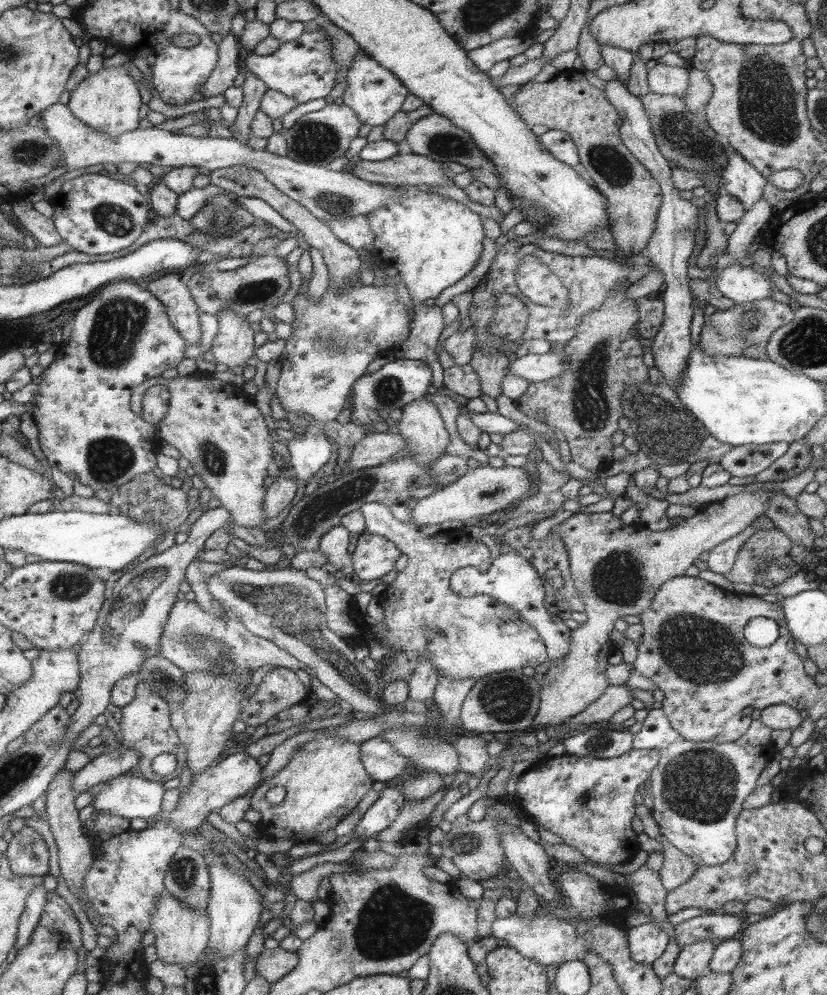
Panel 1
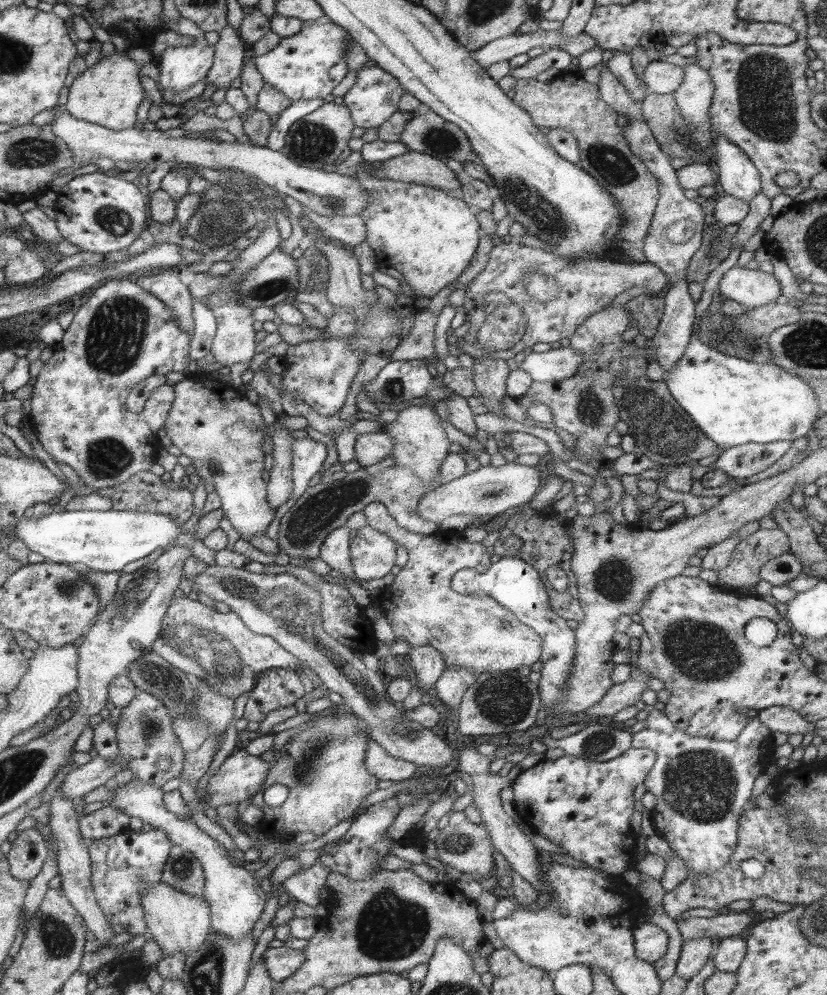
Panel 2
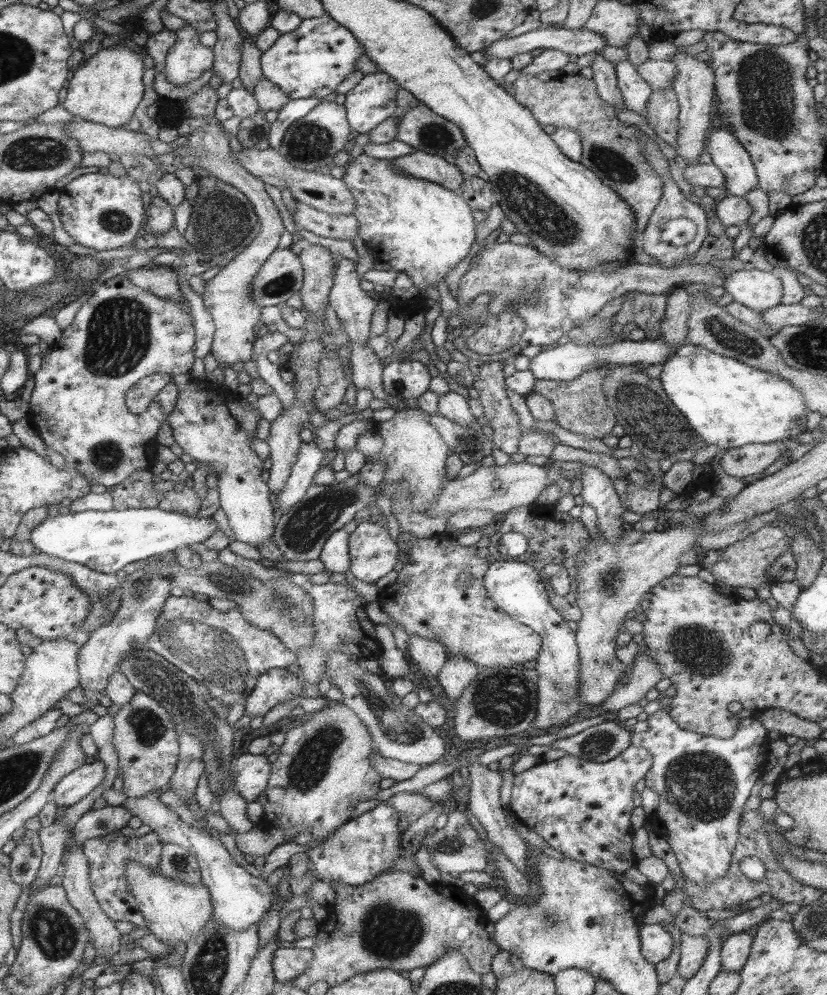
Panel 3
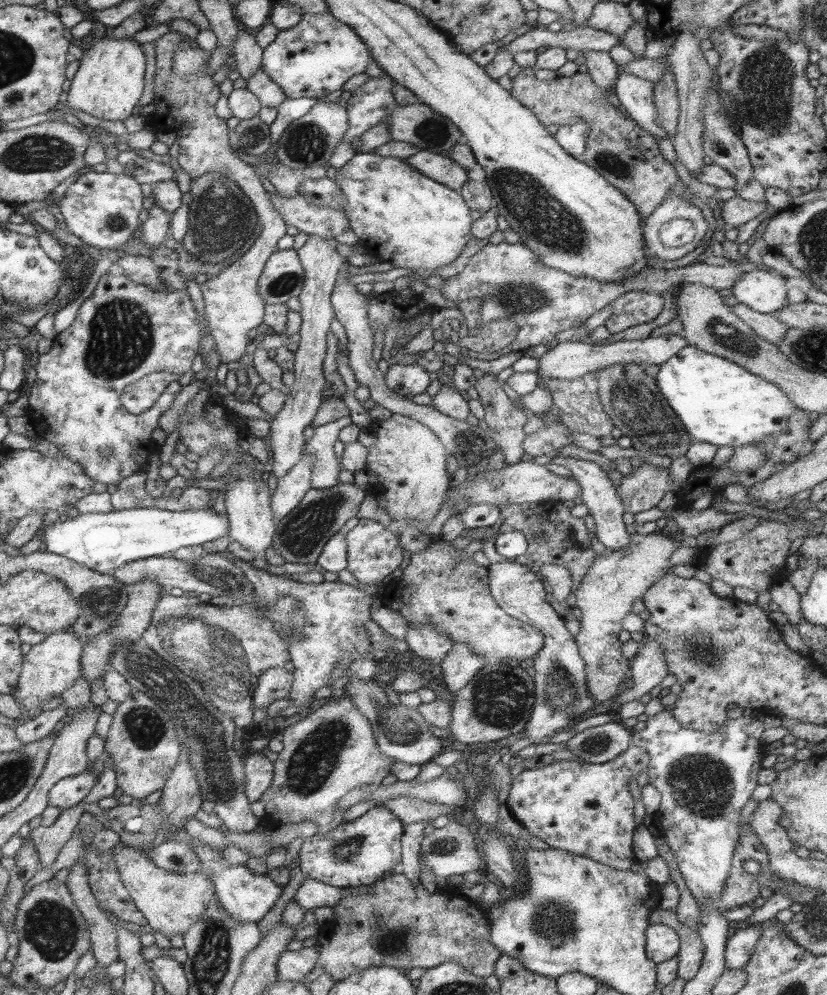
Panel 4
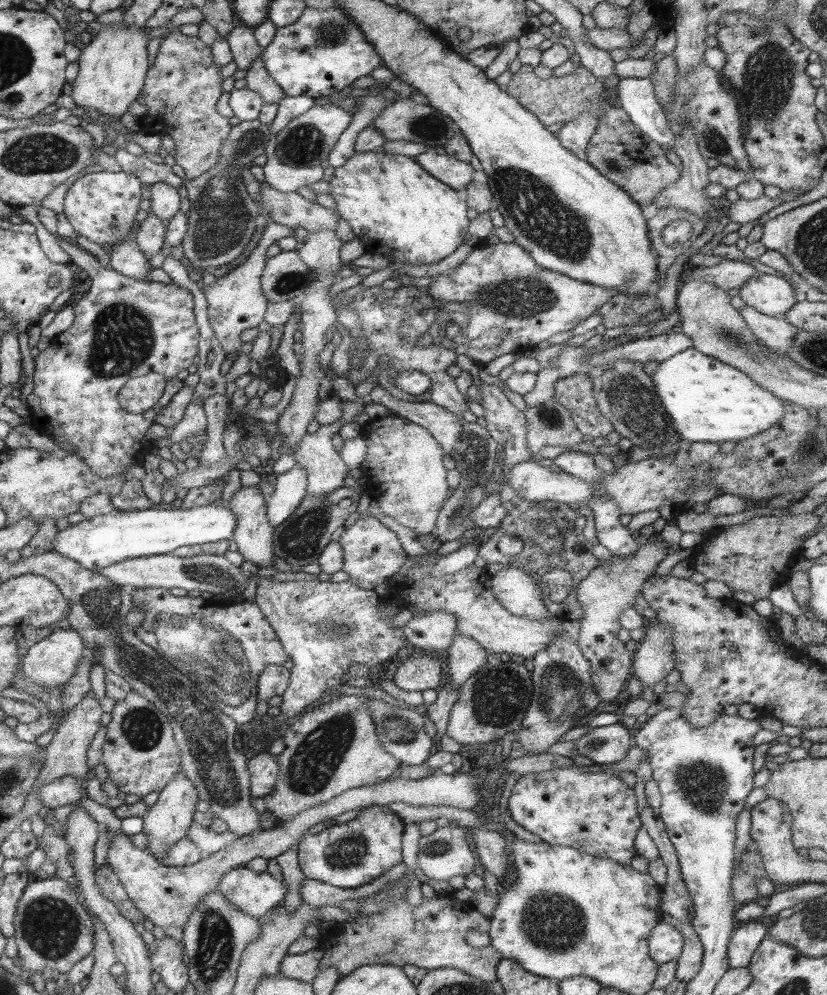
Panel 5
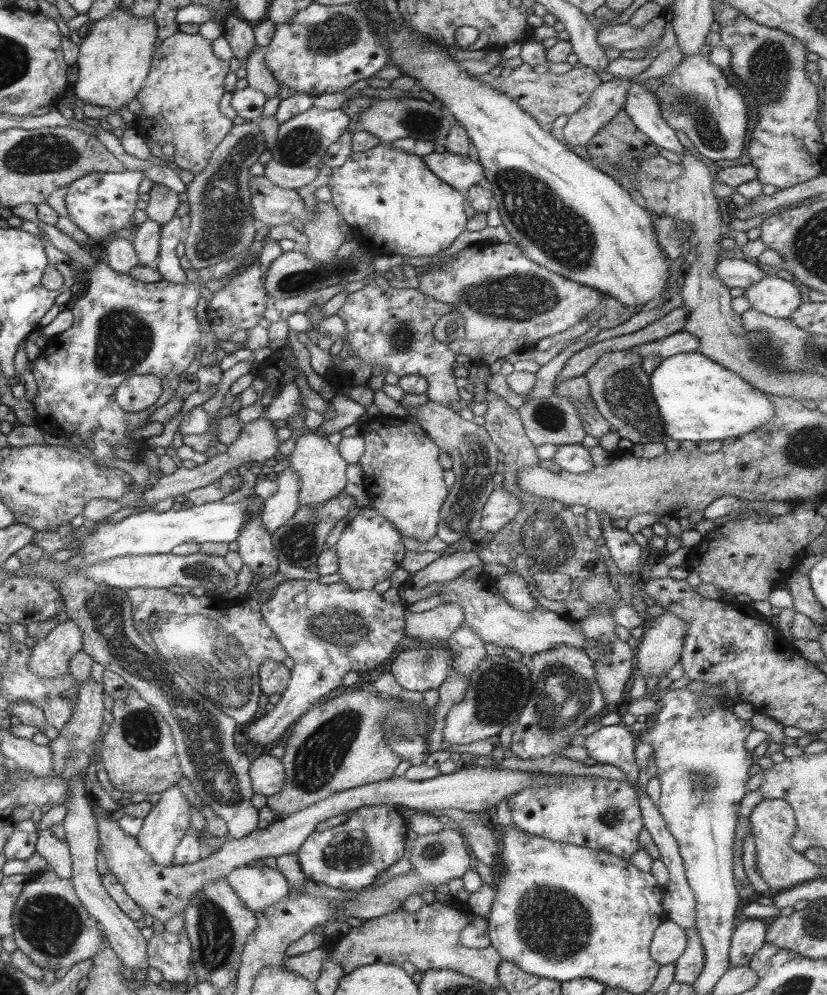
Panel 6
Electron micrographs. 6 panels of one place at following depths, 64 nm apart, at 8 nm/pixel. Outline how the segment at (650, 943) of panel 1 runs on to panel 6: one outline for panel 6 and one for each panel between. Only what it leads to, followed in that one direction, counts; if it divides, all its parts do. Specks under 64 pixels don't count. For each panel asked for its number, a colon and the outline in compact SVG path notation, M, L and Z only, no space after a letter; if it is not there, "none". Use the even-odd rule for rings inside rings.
2: M639 924L633 930L633 940L635 940L635 956L641 962L653 964L667 954L669 938L661 928L653 924Z
3: M645 924L639 930L639 942L641 942L641 954L647 962L653 966L657 962L663 962L673 952L675 940L671 934L663 928L663 924Z
4: M651 924L645 930L645 952L653 962L667 962L679 954L679 936L665 924Z
5: M661 922L651 930L647 946L649 946L649 958L655 960L657 964L673 962L679 958L683 950L683 936L675 926Z
6: M665 920L657 926L651 940L651 958L661 966L671 966L687 948L685 930L681 930L671 920Z

